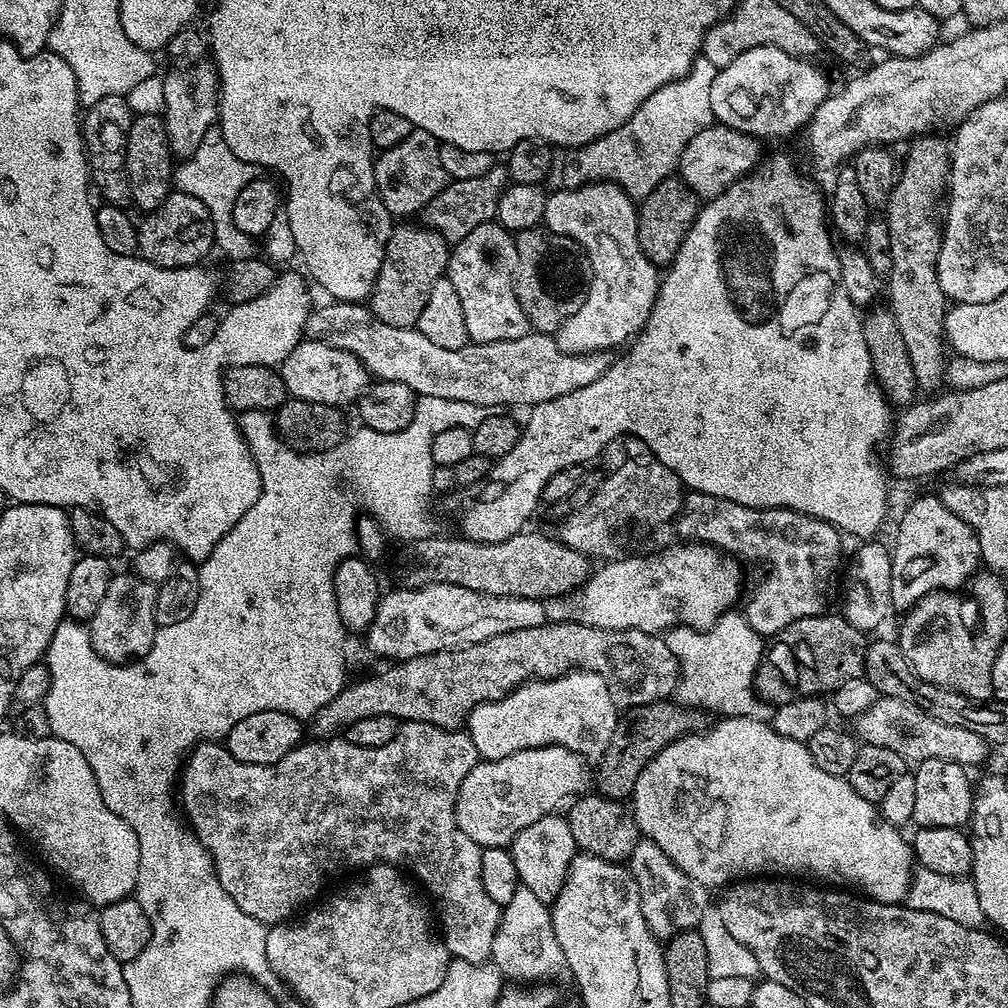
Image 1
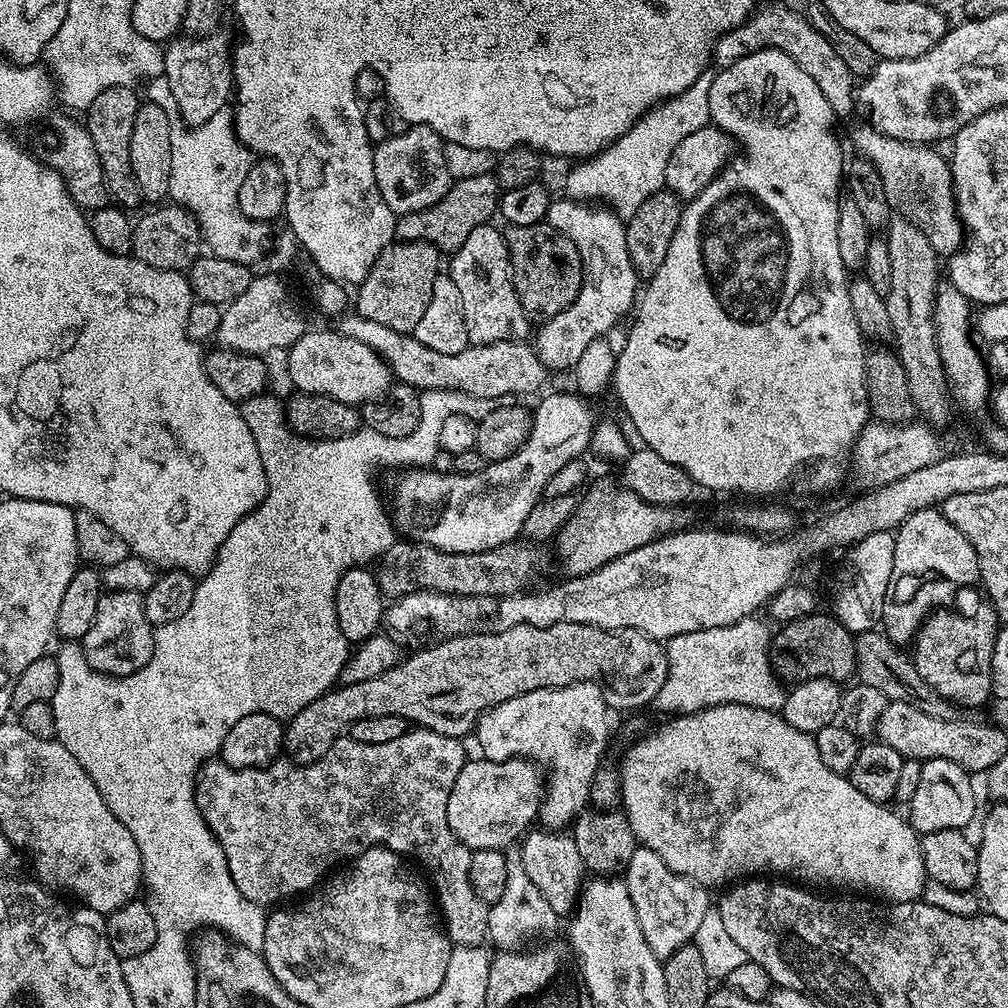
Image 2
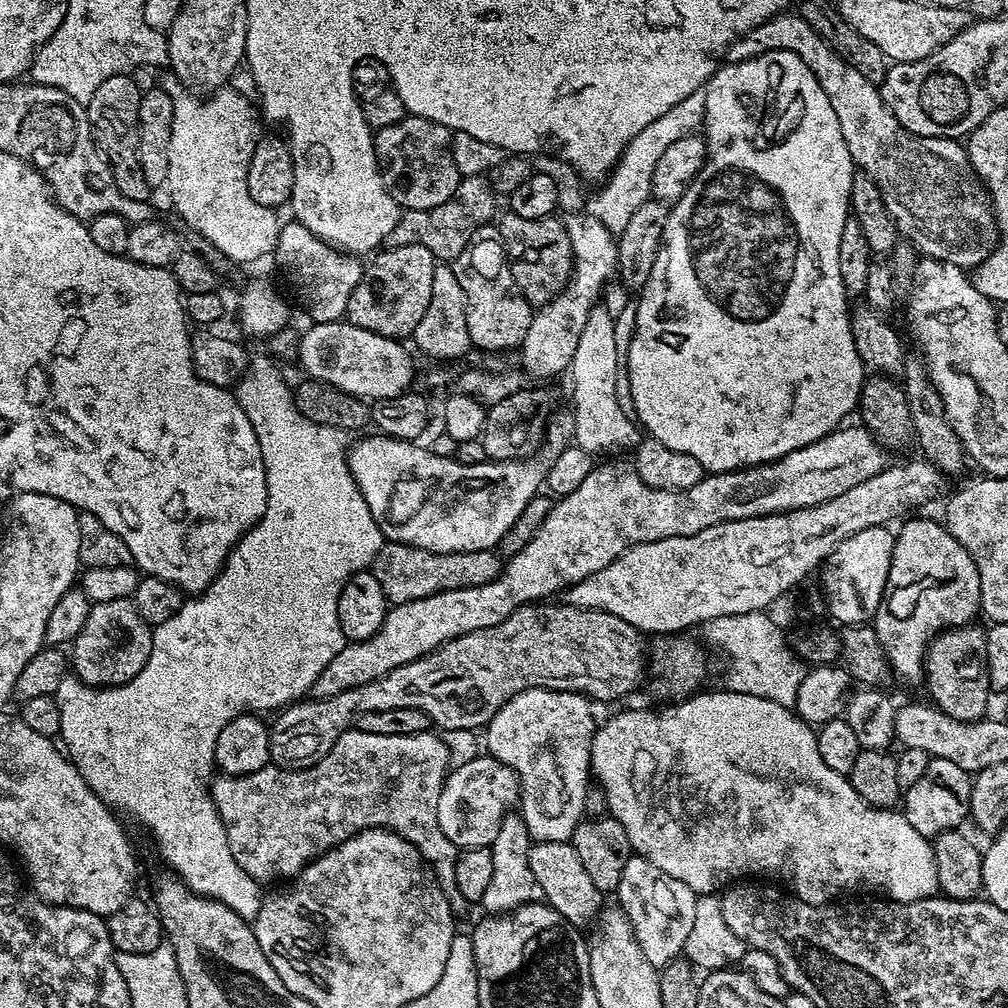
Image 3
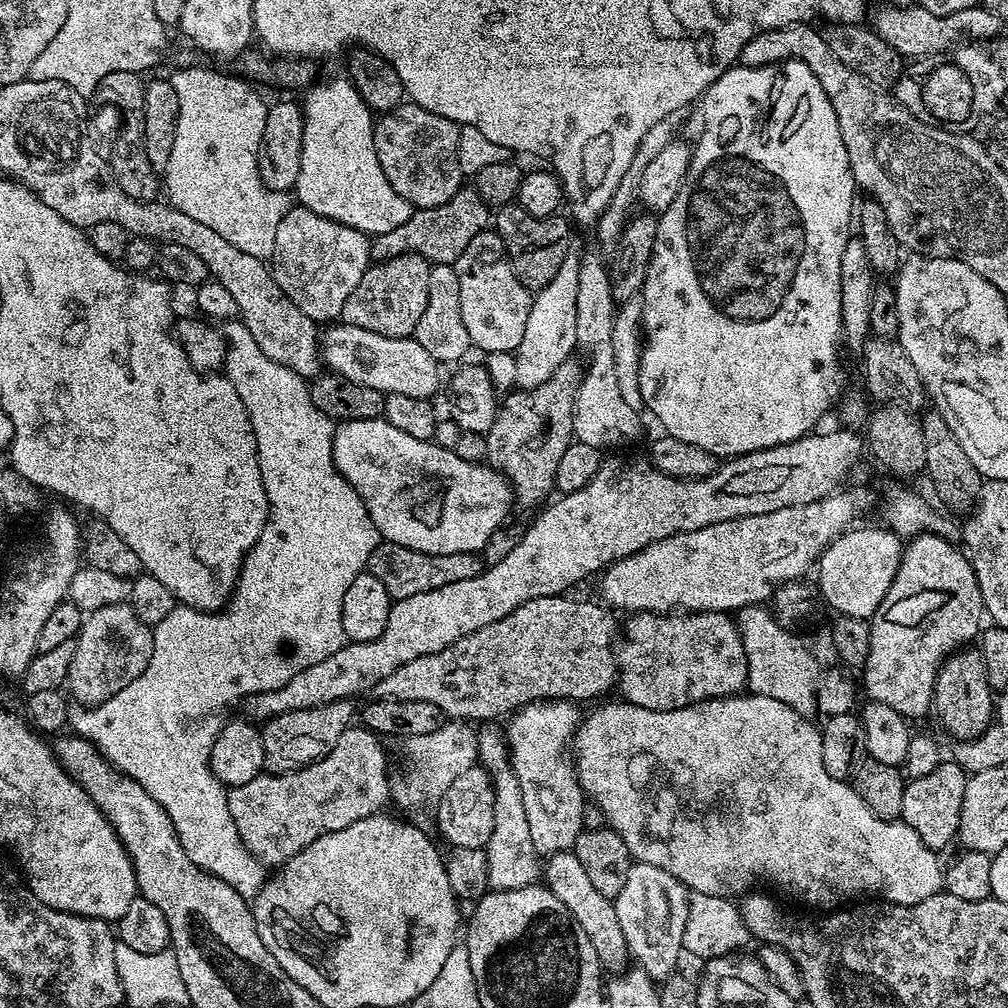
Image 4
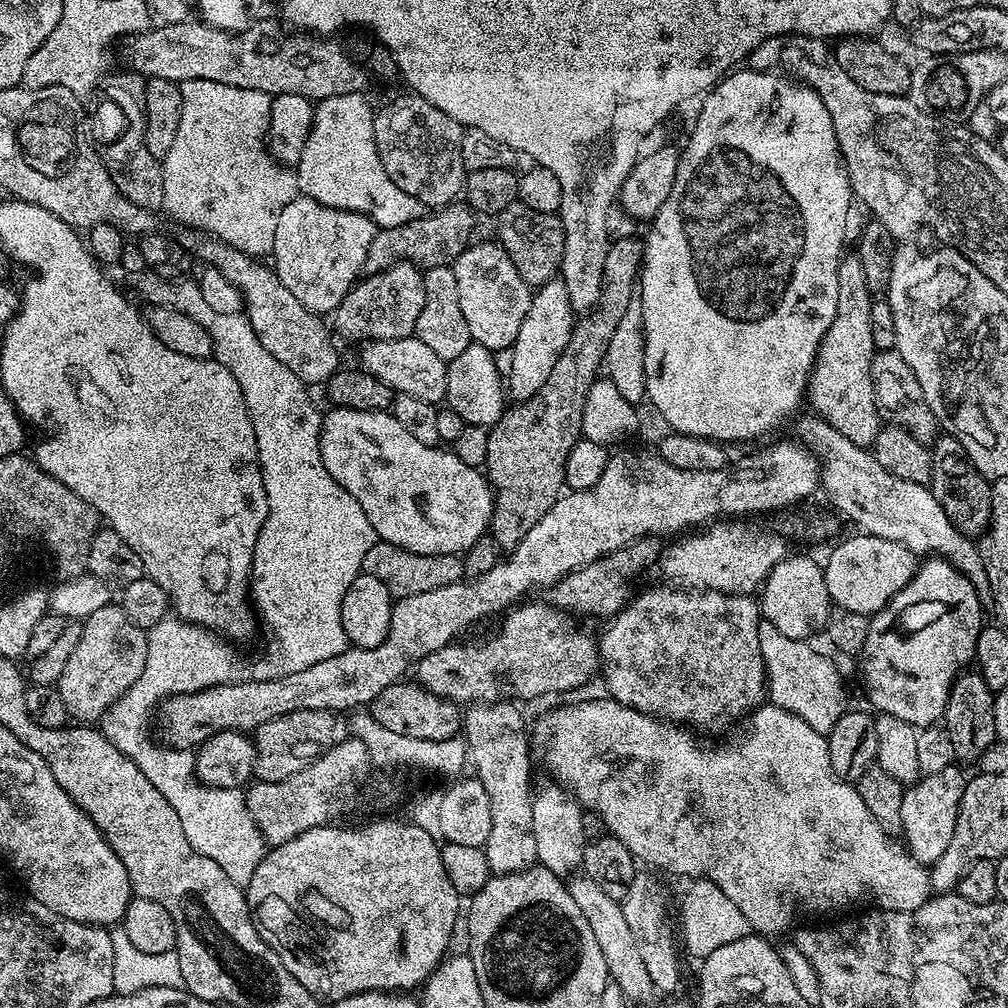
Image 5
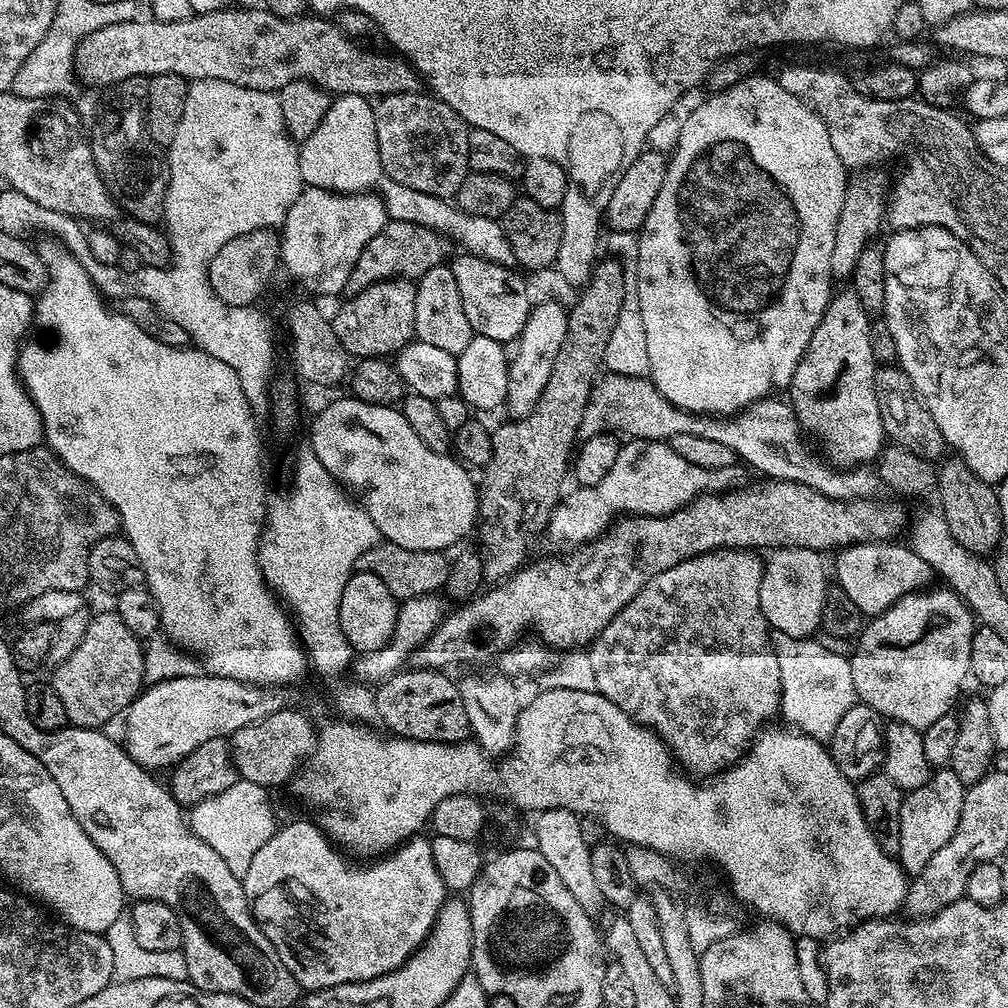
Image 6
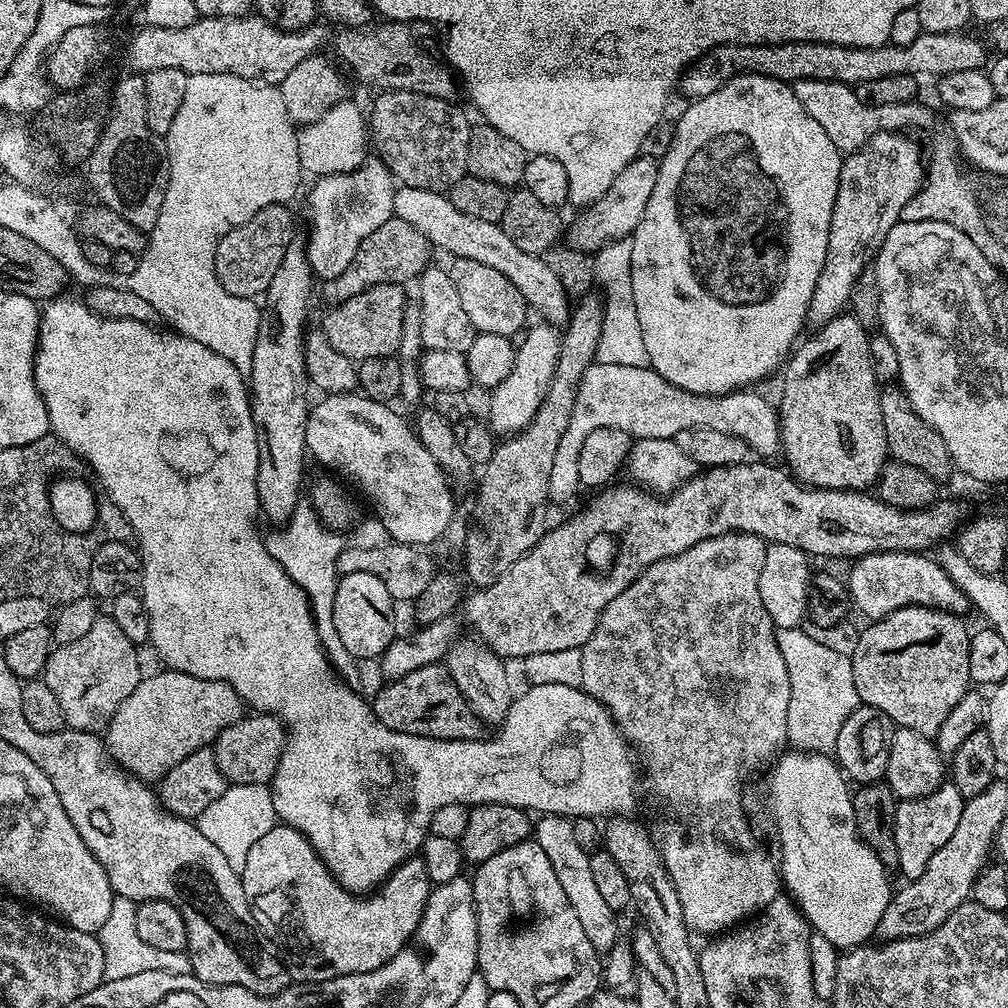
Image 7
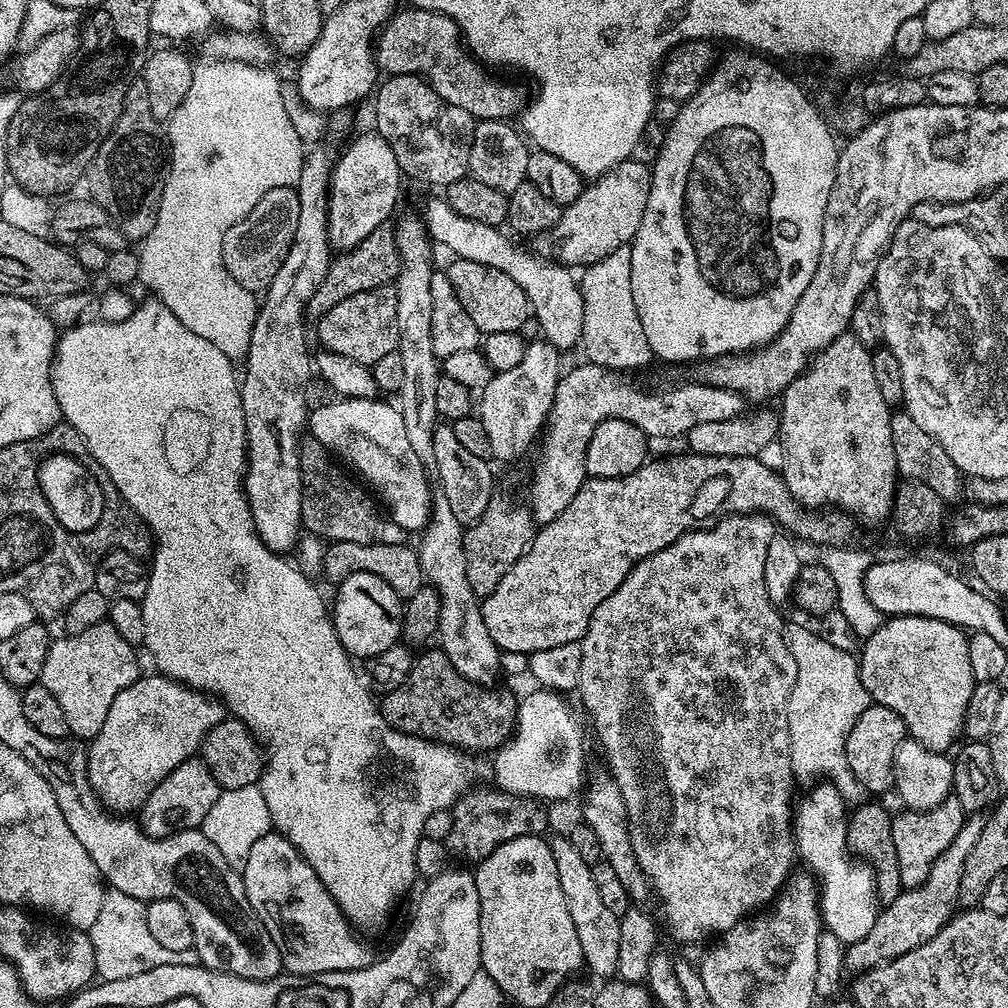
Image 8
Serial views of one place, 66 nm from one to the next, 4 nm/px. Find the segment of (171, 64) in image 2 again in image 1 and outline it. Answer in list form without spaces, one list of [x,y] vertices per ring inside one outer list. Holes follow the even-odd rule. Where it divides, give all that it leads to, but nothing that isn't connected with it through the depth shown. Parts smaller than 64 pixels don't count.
[[[196,62],[193,68],[176,68],[165,80],[162,115],[168,131],[168,145],[173,157],[191,158],[198,146],[213,131],[220,111],[220,77],[211,63]]]

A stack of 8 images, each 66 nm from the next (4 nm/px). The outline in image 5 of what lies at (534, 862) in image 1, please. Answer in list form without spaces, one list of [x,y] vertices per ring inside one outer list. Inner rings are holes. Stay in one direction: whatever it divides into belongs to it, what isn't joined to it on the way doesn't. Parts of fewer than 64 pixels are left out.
[[[583,874],[573,875],[566,885],[570,898],[574,900],[578,910],[582,912],[582,918],[586,918],[586,923],[594,934],[594,942],[598,942],[598,950],[602,950],[602,958],[606,958],[609,977],[624,991],[629,1001],[636,1003],[637,1000],[640,1004],[650,1003],[652,996],[657,995],[656,987],[654,982],[650,982],[650,974],[642,963],[642,957],[638,955],[634,934],[630,934],[626,916],[622,914],[621,901],[610,898],[610,894],[605,894],[595,882],[590,882],[590,878]]]

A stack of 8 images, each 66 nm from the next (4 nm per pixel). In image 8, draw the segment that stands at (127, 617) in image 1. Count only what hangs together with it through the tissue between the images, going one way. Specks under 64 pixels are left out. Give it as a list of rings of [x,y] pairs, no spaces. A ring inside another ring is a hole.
[[[107,622],[90,626],[90,630],[82,630],[82,634],[77,636],[64,634],[61,637],[61,640],[59,637],[52,641],[46,662],[42,665],[39,683],[44,684],[61,704],[69,733],[88,742],[98,734],[98,730],[102,730],[110,702],[114,702],[114,698],[126,690],[126,686],[140,679],[142,669],[136,661],[137,649]]]

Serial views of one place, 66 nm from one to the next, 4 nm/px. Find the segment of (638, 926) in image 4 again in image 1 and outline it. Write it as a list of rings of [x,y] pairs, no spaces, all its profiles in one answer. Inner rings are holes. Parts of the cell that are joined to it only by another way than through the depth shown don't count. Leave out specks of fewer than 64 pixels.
[[[641,839],[638,846],[634,846],[634,854],[626,861],[627,867],[632,870],[632,877],[638,882],[638,894],[642,902],[642,916],[646,918],[646,926],[656,939],[667,942],[680,932],[693,931],[699,925],[704,911],[710,906],[709,889],[702,882],[690,878],[674,864],[658,846],[658,842]]]

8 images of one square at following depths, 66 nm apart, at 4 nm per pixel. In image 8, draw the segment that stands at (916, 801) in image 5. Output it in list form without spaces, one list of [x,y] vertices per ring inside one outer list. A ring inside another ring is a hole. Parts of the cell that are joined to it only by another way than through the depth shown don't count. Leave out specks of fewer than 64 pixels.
[[[955,794],[946,797],[938,806],[934,806],[925,812],[904,810],[901,813],[901,816],[897,815],[892,821],[894,847],[898,849],[898,874],[900,875],[901,885],[904,888],[916,888],[922,882],[926,882],[926,878],[930,874],[934,862],[938,862],[938,858],[950,846],[950,842],[954,842],[954,838],[958,838],[958,830],[962,830],[966,813],[962,802],[958,802]]]

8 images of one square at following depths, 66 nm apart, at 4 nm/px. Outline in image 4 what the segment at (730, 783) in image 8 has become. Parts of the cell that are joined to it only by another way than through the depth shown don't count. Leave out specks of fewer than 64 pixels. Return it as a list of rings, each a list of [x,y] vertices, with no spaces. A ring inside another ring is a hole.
[[[638,612],[627,617],[622,639],[615,649],[618,669],[618,692],[623,699],[646,710],[678,710],[704,700],[720,700],[723,696],[739,696],[748,687],[748,663],[740,630],[727,612],[689,612],[661,614]]]

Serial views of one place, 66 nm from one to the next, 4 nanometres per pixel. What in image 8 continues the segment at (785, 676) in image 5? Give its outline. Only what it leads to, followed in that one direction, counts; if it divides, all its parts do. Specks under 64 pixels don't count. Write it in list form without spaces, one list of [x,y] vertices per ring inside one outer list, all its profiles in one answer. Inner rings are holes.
[[[791,622],[784,625],[784,637],[790,646],[790,654],[794,654],[796,667],[796,681],[790,694],[788,703],[788,721],[790,722],[790,754],[792,755],[792,770],[797,777],[820,776],[827,783],[835,786],[840,791],[840,797],[846,802],[856,802],[865,795],[865,790],[854,778],[850,766],[846,762],[846,738],[858,722],[858,714],[866,710],[870,697],[866,686],[862,686],[860,666],[855,655],[852,656],[844,648],[831,644],[824,636],[811,632],[808,628],[795,628]]]

